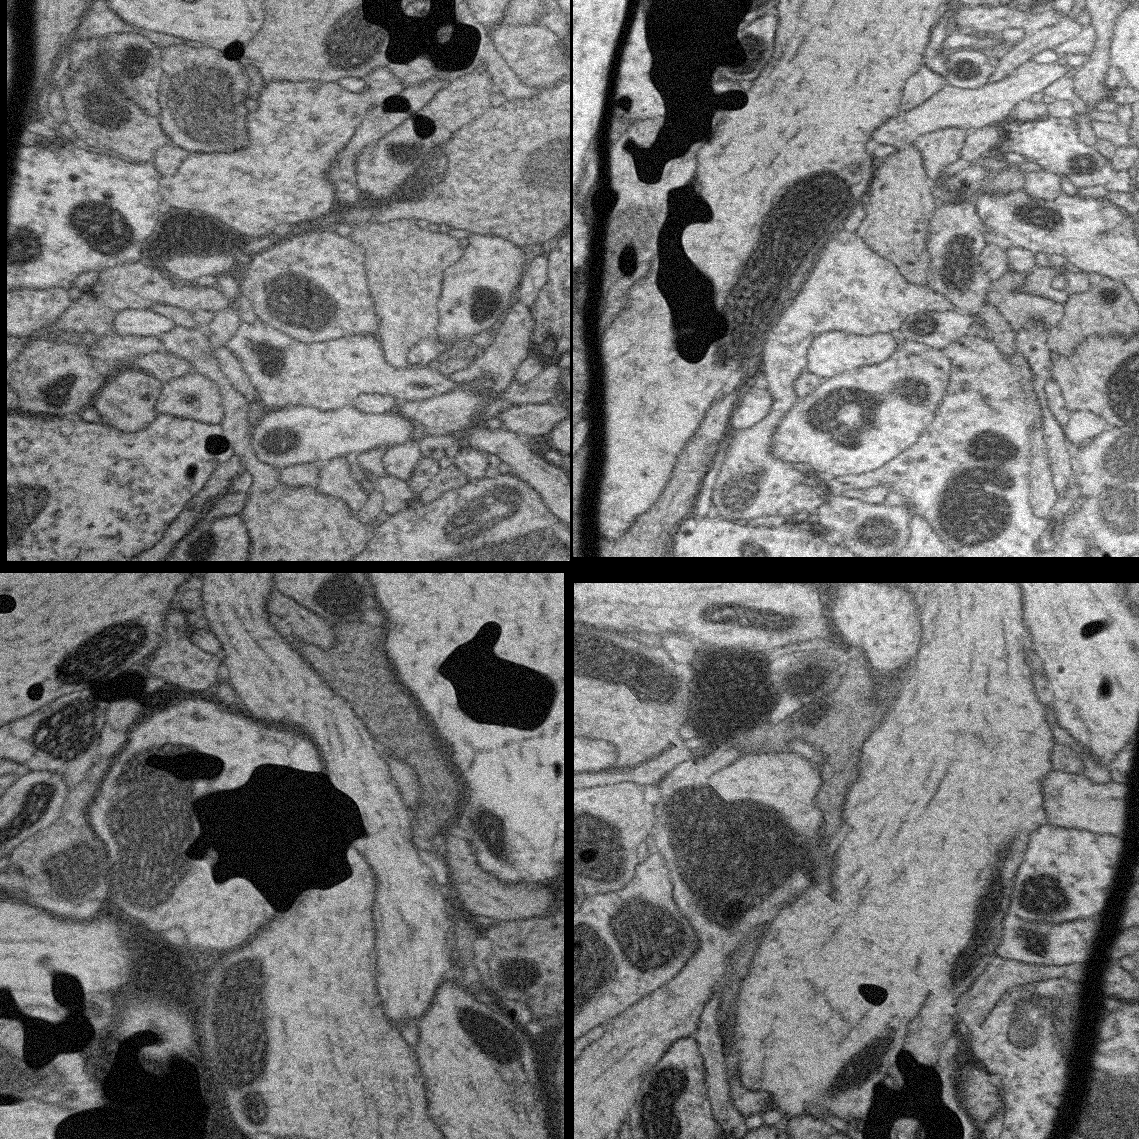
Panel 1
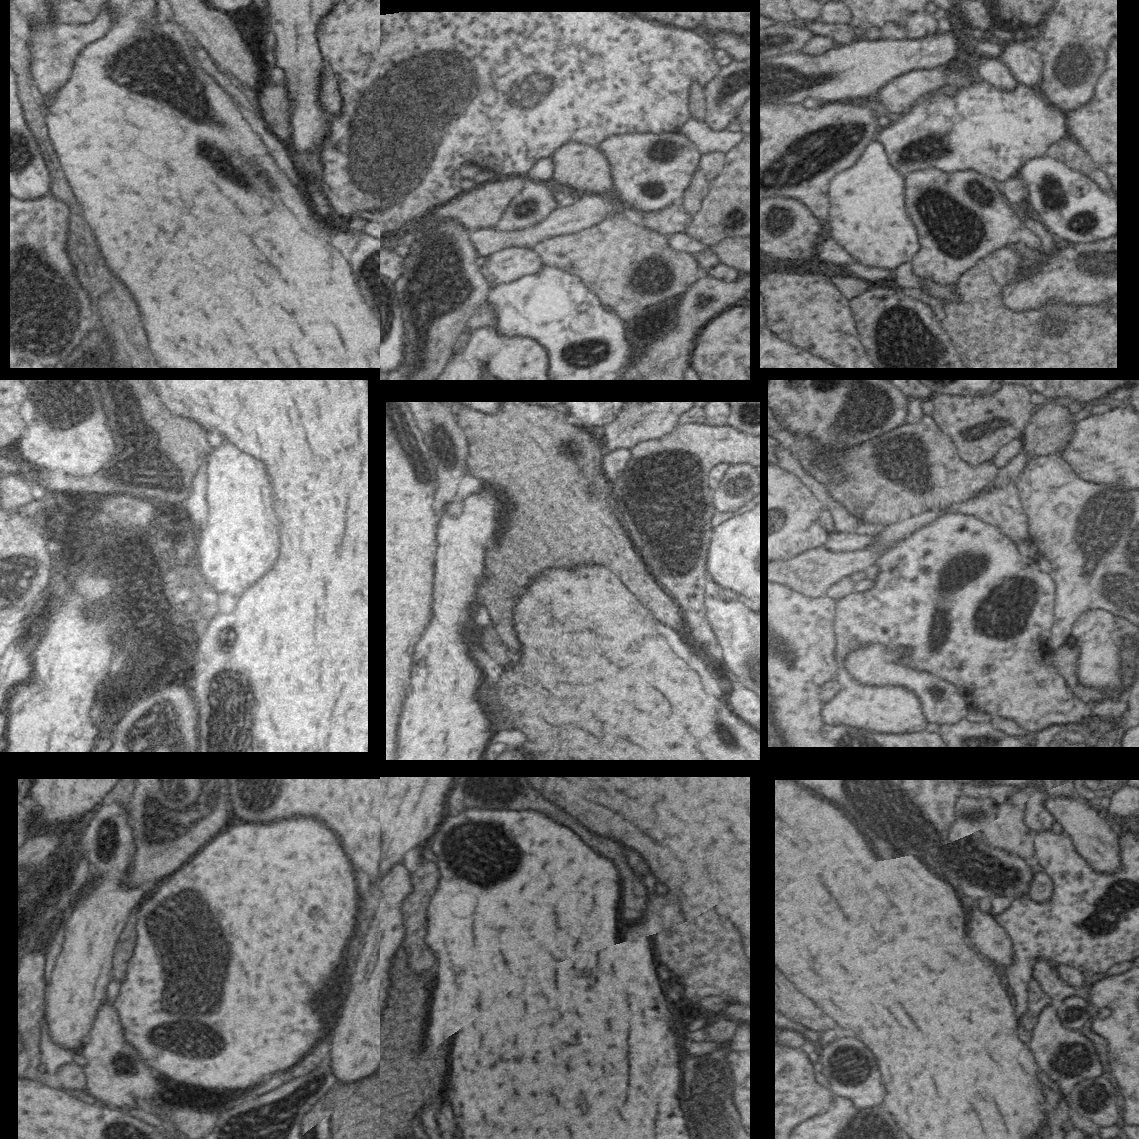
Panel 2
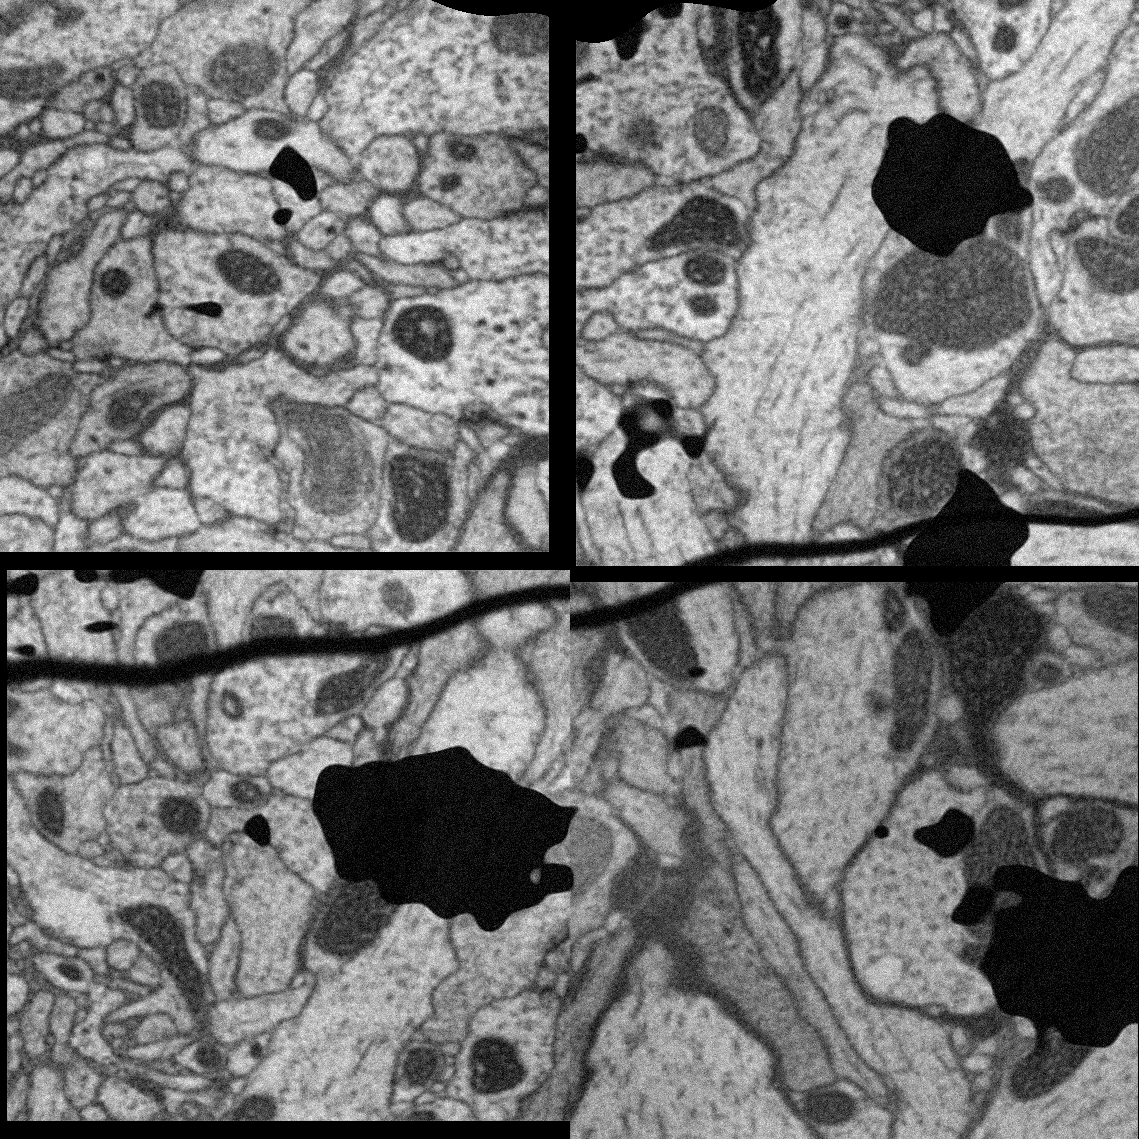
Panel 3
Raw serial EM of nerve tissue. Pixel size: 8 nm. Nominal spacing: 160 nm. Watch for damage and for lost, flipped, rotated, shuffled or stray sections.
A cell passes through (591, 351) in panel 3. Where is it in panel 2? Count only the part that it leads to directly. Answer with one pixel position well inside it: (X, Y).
(521, 365)

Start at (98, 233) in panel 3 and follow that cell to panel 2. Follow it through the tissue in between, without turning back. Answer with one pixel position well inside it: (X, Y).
(960, 217)

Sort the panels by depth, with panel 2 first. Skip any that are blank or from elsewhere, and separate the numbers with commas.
2, 1, 3

